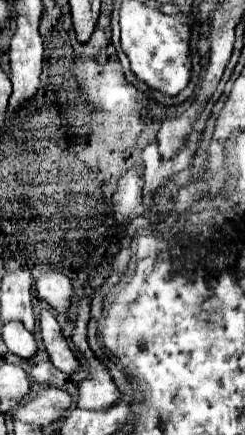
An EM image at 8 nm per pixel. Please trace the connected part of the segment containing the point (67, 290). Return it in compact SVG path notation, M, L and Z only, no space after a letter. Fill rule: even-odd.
M47 271L35 277L37 283L37 293L41 299L45 299L55 311L65 313L71 303L73 303L73 285L71 281L57 273L57 271Z

